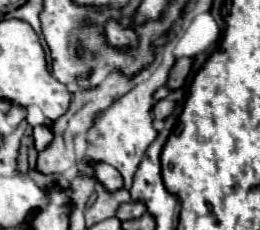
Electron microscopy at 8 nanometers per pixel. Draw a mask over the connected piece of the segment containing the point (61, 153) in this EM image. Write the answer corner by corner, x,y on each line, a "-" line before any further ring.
110,72
108,78
98,84
96,88
92,90
82,90
78,94
72,96
72,102
70,102
70,108
64,116
60,116
54,126
52,126
52,132
54,132
54,142
42,150
38,154
38,170
44,172
44,174
59,174
60,176
68,176
68,174
74,174
76,170
76,140
78,140
78,134
86,132
90,126
92,126
92,118
94,114
102,112
104,108
108,108
112,104
112,100
124,92
128,92
132,86
132,82
128,78
124,78
120,72

